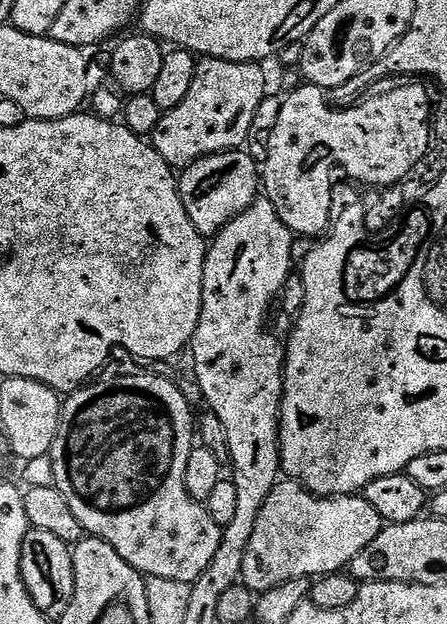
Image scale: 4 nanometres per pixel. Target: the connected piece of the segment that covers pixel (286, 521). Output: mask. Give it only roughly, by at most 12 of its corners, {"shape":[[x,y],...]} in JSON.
{"shape":[[279,481],[241,581],[265,592],[345,571],[376,540],[364,496]]}

